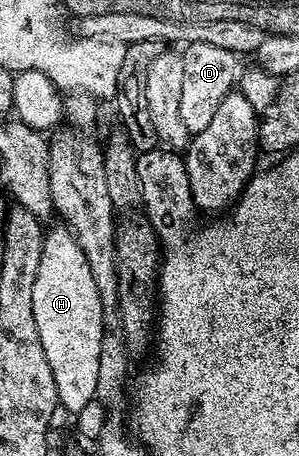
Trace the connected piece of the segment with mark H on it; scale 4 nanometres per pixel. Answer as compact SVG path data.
M65 225L57 226L51 231L49 228L42 236L40 269L36 269L36 281L32 284L32 317L36 317L36 333L40 333L44 357L48 357L48 365L52 365L58 406L76 417L84 405L95 402L100 345L108 328L84 249L80 249L76 237Z

